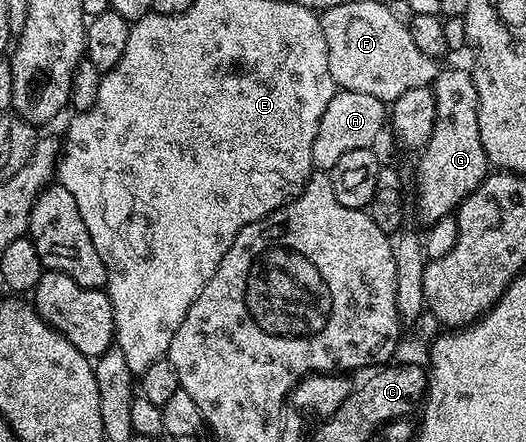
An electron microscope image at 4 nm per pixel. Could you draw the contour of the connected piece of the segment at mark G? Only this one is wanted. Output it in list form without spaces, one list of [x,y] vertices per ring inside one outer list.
[[[441,68],[431,85],[435,96],[435,126],[417,162],[417,210],[429,224],[454,213],[468,194],[480,190],[481,181],[491,170],[489,157],[483,152],[483,140],[479,140],[479,112],[472,73],[468,69]]]

